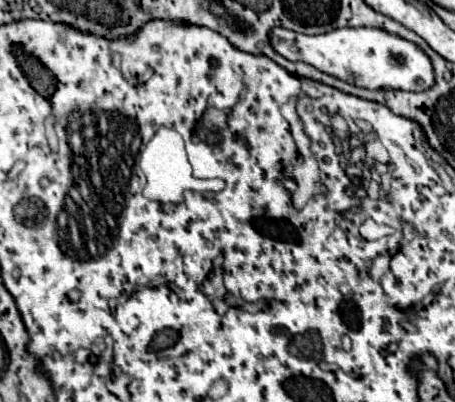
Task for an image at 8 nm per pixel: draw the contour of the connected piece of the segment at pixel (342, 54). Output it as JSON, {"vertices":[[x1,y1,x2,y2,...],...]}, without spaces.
{"vertices":[[283,27,271,31,271,45,289,61,303,61,315,69,367,89,427,91,435,85,435,69,427,53,399,35,377,27,343,27,323,35,303,35]]}

